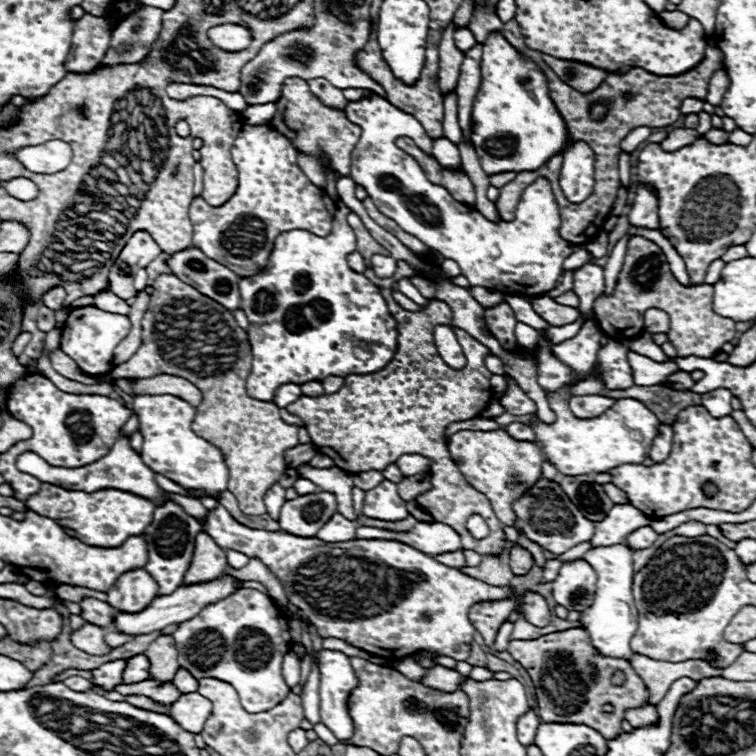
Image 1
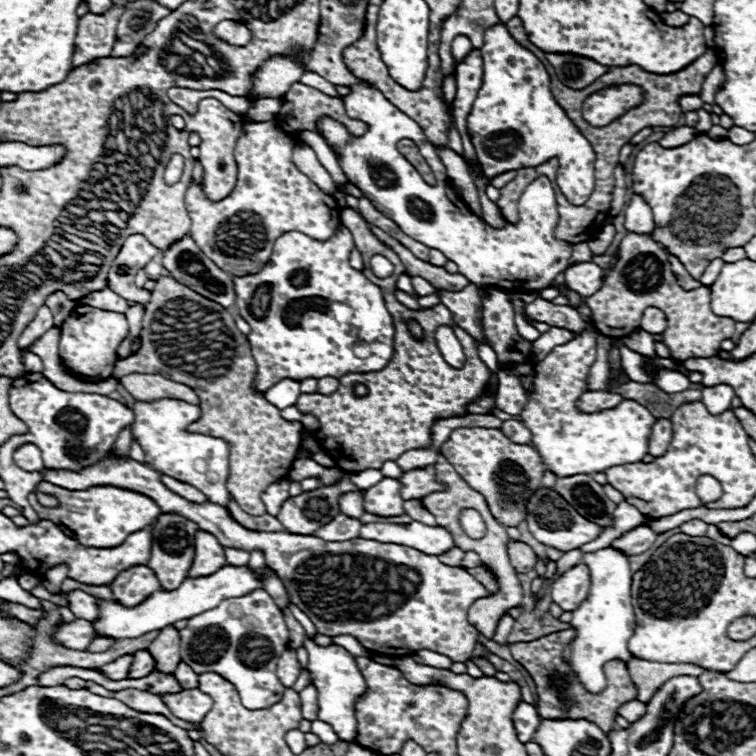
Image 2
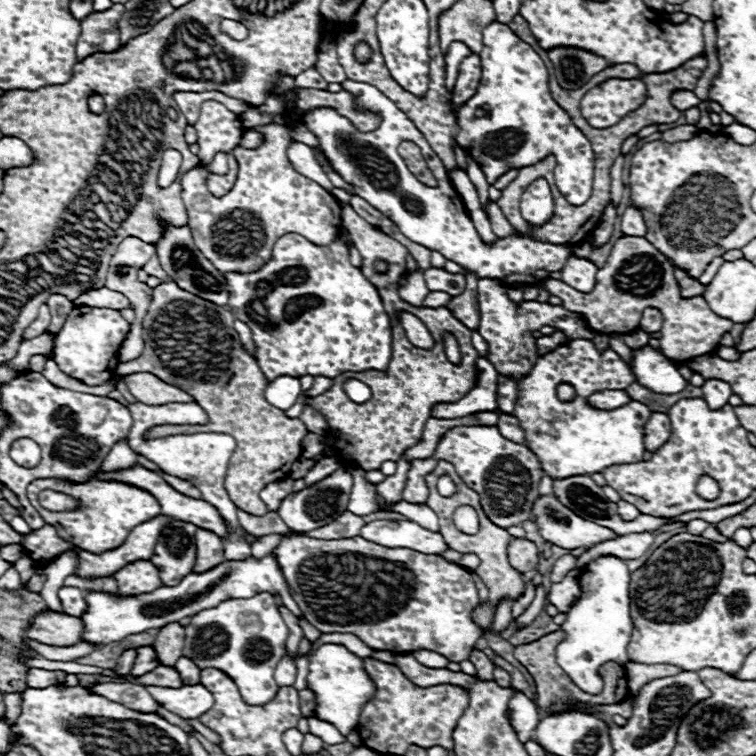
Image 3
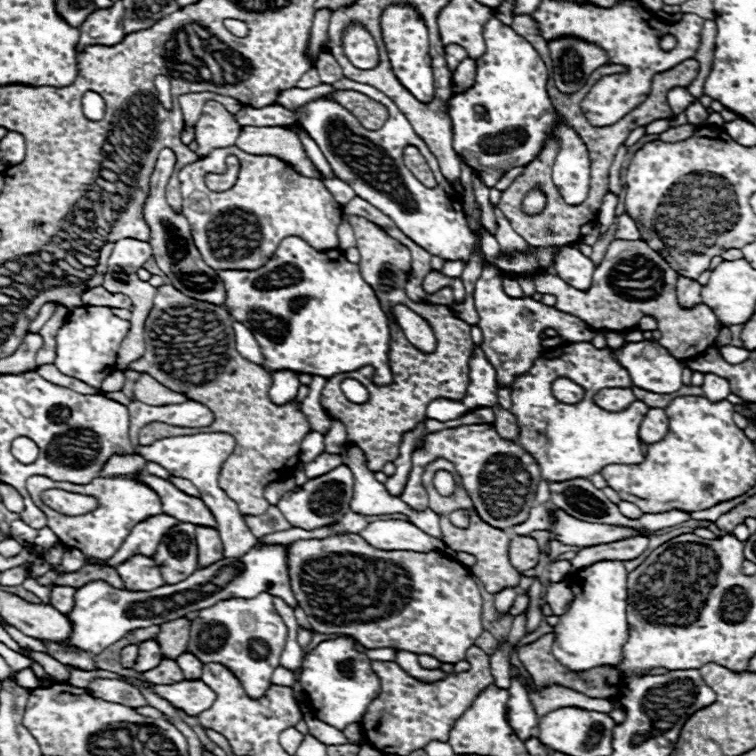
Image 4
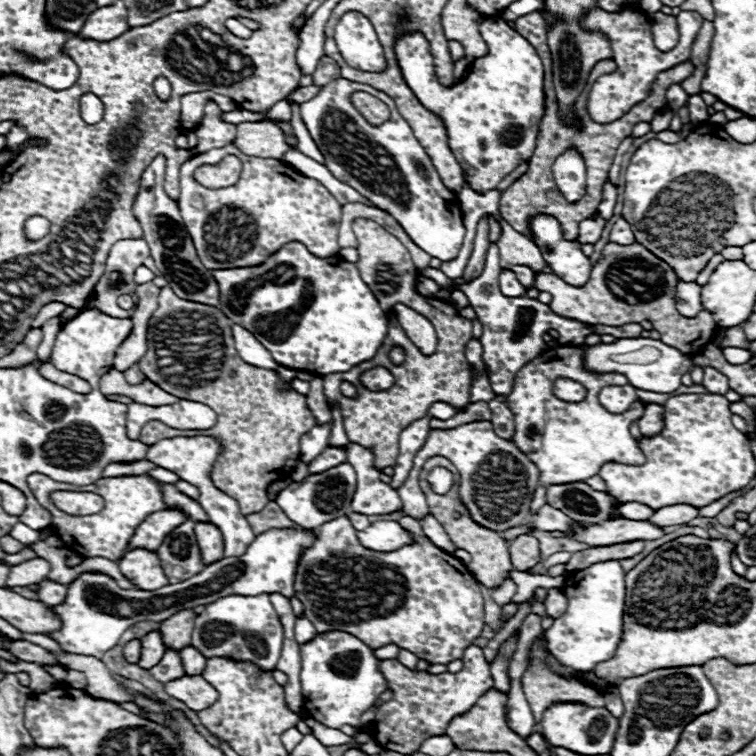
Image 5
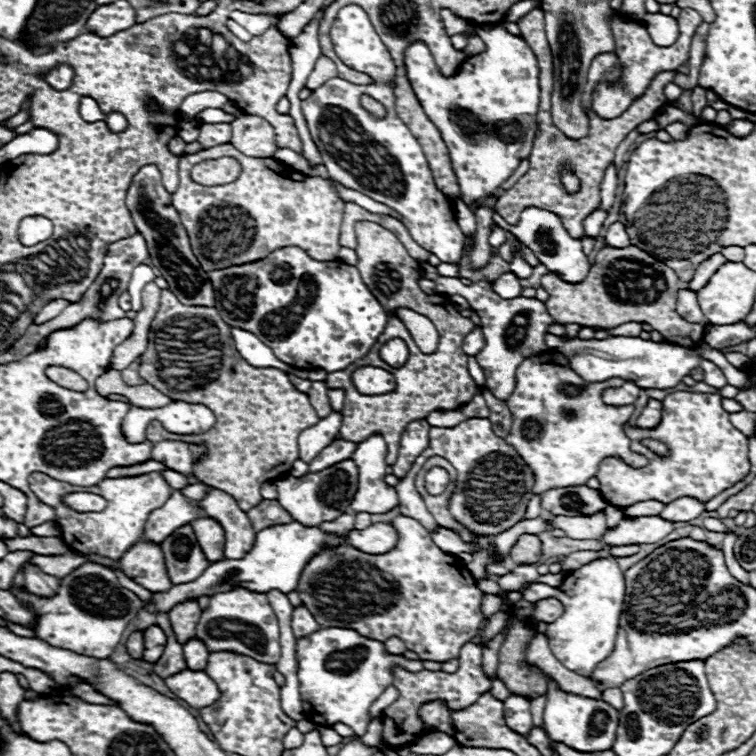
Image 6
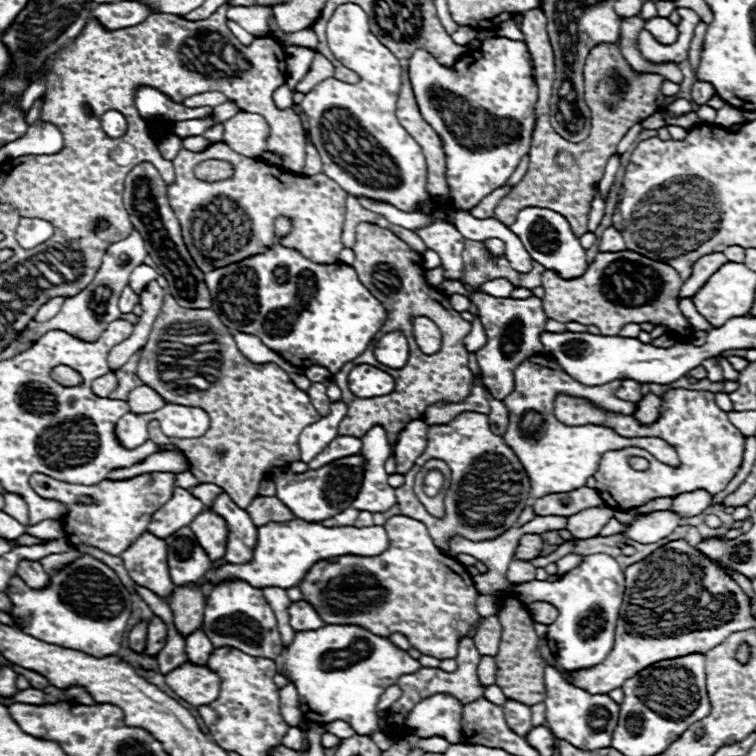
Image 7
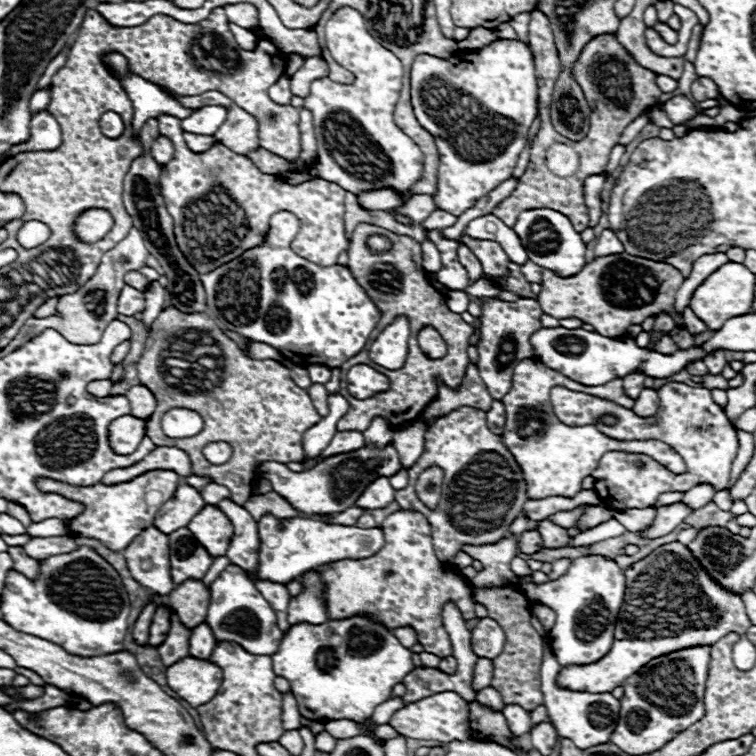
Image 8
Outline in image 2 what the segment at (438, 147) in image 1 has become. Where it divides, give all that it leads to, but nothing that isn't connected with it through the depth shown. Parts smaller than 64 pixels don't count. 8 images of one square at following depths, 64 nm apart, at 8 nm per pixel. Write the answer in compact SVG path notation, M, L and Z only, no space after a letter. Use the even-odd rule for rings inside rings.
M440 148L438 150L438 156L444 162L444 166L448 170L448 178L452 180L452 184L456 188L460 188L462 200L466 202L466 206L470 208L470 212L476 214L478 218L482 218L484 214L480 210L480 198L478 198L476 186L472 182L472 176L470 176L470 172L466 168L466 162L458 154L454 154L450 148Z

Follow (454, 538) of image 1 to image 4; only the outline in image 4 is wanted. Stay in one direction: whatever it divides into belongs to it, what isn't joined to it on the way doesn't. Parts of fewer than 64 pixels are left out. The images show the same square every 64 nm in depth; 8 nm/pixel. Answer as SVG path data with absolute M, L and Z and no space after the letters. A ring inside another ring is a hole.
M404 520L370 522L360 532L360 536L378 550L416 550L416 552L444 550L444 544L440 540L434 540L414 524L408 524Z

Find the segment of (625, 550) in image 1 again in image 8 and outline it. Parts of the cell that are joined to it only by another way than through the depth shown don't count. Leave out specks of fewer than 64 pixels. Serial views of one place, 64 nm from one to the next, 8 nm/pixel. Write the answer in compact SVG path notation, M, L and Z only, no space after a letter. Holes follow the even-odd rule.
M582 556L570 562L570 568L558 580L542 586L522 584L522 592L530 600L538 600L556 612L556 624L548 636L550 648L560 666L592 664L606 656L614 642L614 628L620 606L624 602L624 570L606 556Z

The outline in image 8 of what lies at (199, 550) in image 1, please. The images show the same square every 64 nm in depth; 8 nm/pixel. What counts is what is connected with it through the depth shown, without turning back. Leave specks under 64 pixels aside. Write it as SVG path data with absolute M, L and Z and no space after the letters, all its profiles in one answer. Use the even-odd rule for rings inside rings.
M216 506L202 508L202 512L190 520L188 530L212 556L224 556L230 544L230 536L234 534L234 526L230 524L228 516L222 514L222 510Z

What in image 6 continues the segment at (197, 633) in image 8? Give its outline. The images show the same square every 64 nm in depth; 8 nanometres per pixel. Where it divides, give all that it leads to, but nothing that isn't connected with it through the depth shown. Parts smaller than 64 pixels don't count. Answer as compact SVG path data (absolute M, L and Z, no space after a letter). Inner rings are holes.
M190 638L190 640L184 644L184 656L186 656L186 666L188 666L190 670L204 670L210 652L208 652L208 648L204 646L202 640Z

